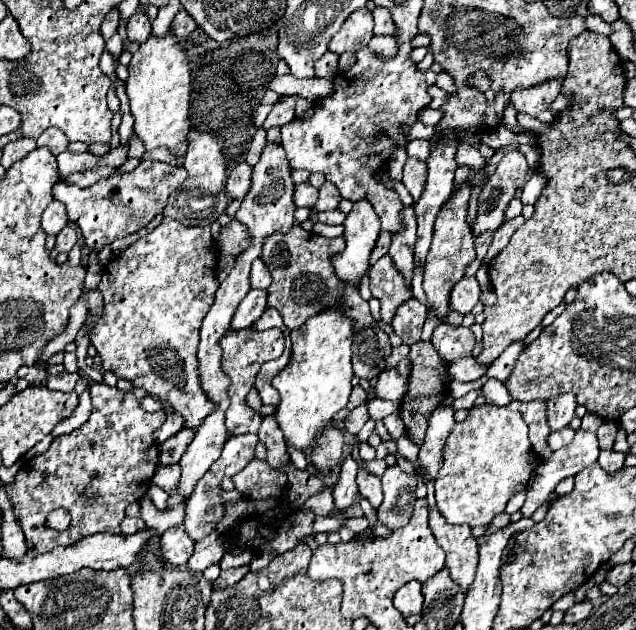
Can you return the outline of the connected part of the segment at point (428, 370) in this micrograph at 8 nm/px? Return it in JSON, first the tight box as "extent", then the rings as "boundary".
{"extent":[400,341,448,447],"boundary":[[[418,341],[410,347],[410,361],[412,361],[412,373],[410,373],[410,385],[408,385],[408,393],[402,399],[400,405],[400,415],[404,419],[406,425],[406,433],[408,437],[420,447],[424,433],[426,433],[426,423],[432,415],[432,411],[444,401],[444,379],[446,379],[446,371],[448,371],[448,363],[444,363],[444,359],[436,353],[436,349],[432,347],[432,343],[428,341]]]}

